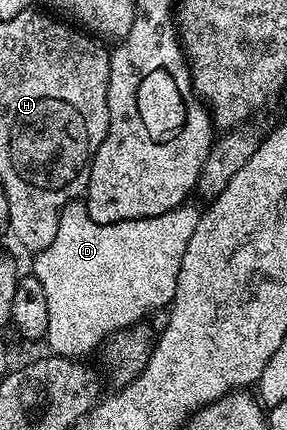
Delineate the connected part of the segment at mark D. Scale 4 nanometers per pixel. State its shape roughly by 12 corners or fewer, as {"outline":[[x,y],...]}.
{"outline":[[61,213],[32,258],[44,340],[80,358],[164,310],[201,213]]}

